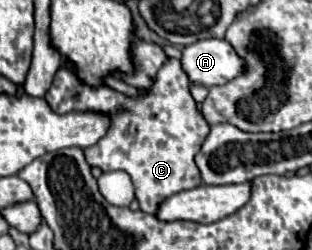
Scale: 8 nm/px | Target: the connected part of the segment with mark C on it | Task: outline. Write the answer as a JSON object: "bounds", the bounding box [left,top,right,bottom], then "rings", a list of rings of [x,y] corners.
{"bounds":[45,58,211,214],"rings":[[[167,58],[149,88],[139,88],[141,96],[125,96],[107,86],[89,86],[75,72],[59,68],[45,100],[57,114],[101,112],[109,116],[105,138],[83,150],[85,160],[89,166],[97,166],[103,172],[127,172],[133,180],[141,210],[155,214],[165,198],[203,184],[195,154],[201,150],[211,128],[197,110],[197,104],[189,94],[189,84],[189,78],[181,74],[181,62],[175,58]]]}

